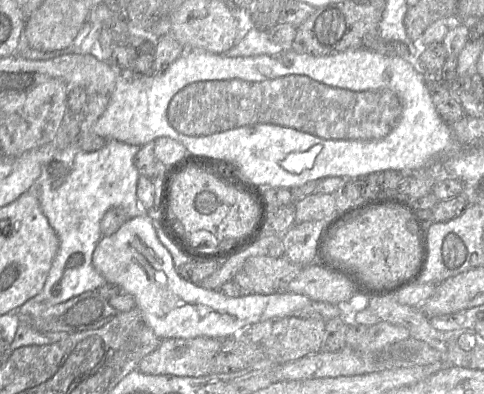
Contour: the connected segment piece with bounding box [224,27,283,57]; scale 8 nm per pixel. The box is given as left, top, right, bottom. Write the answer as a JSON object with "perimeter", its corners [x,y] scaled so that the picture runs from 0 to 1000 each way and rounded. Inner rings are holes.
{"perimeter":[[[521,69],[521,74],[465,140],[473,145],[517,145],[533,140],[574,142],[585,122],[562,107],[552,79]]]}

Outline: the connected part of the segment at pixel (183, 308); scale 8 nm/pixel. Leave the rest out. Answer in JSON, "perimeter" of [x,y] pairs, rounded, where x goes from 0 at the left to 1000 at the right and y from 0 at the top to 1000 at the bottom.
{"perimeter":[[[304,541],[262,558],[236,594],[209,602],[192,640],[190,668],[219,716],[246,726],[252,744],[277,754],[281,782],[289,787],[300,820],[333,863],[479,858],[523,822],[599,805],[643,766],[626,749],[597,741],[479,756],[378,708],[351,640],[329,609],[320,571]]]}

